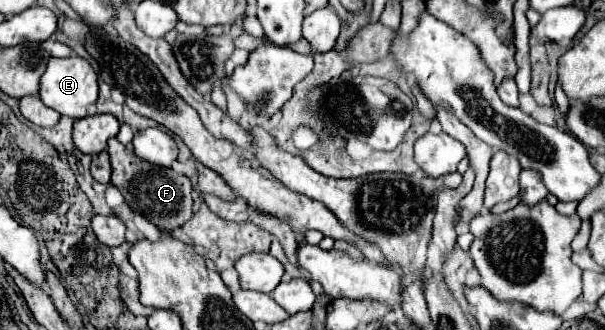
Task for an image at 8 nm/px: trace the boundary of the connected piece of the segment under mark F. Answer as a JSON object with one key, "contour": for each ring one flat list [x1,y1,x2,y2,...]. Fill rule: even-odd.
{"contour":[[116,138,108,140,108,154,112,162,112,184,122,192,126,204,150,220,160,230,172,232,184,226,192,216,192,184,184,174,174,172,172,168,156,168,156,164,148,164,140,160,132,148,132,144,122,144]]}

